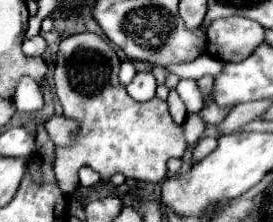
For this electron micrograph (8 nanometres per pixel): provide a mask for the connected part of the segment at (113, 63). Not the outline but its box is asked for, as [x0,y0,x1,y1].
[54,32,187,196]

